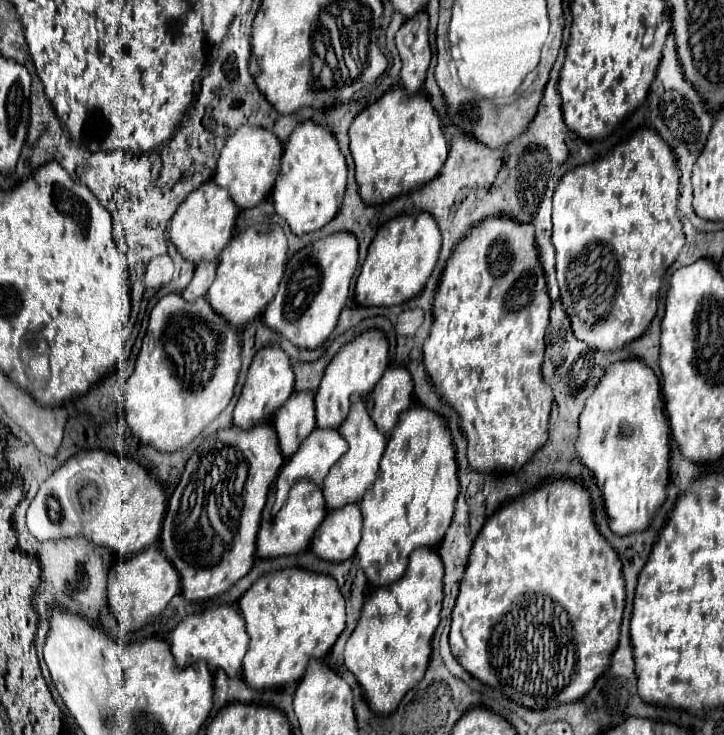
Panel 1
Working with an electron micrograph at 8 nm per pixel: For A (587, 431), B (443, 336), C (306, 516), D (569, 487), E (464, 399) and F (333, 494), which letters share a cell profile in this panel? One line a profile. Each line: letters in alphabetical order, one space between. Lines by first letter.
A
B E
C
D
F

